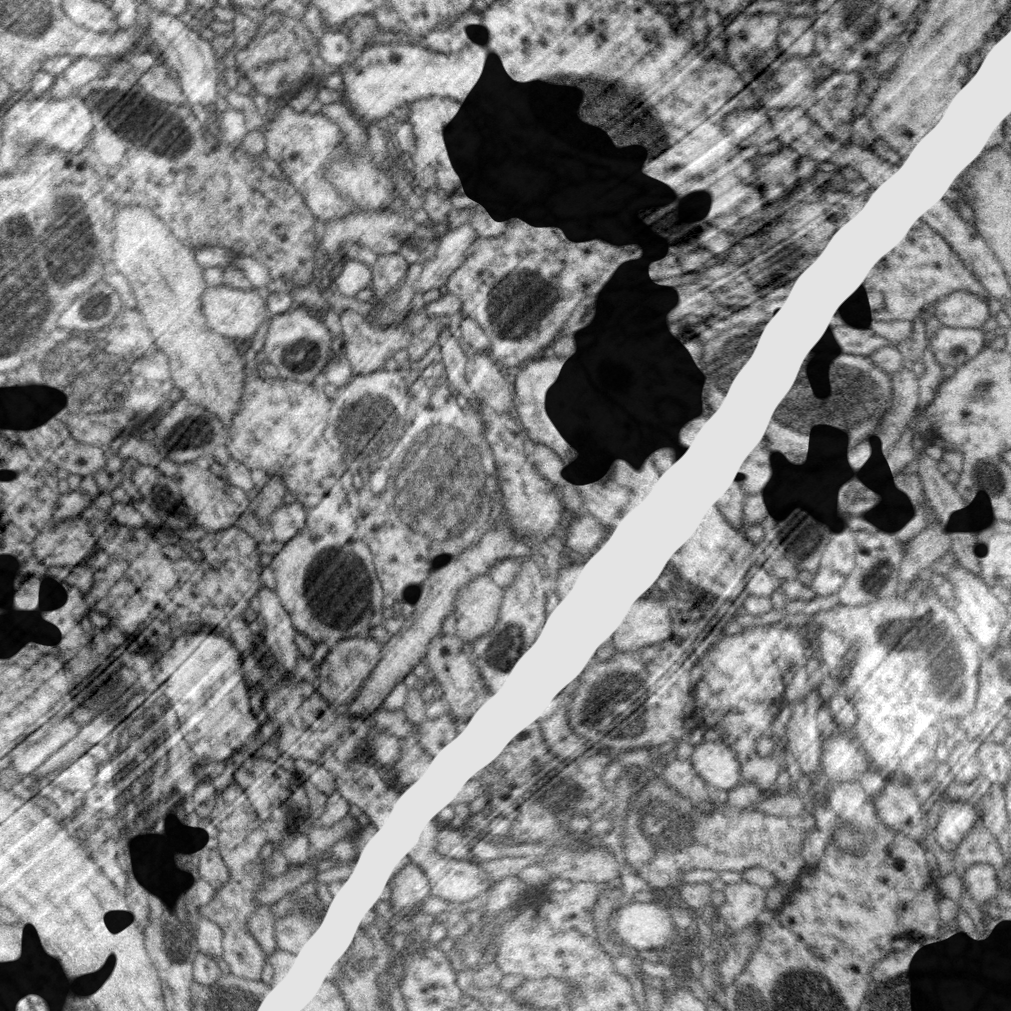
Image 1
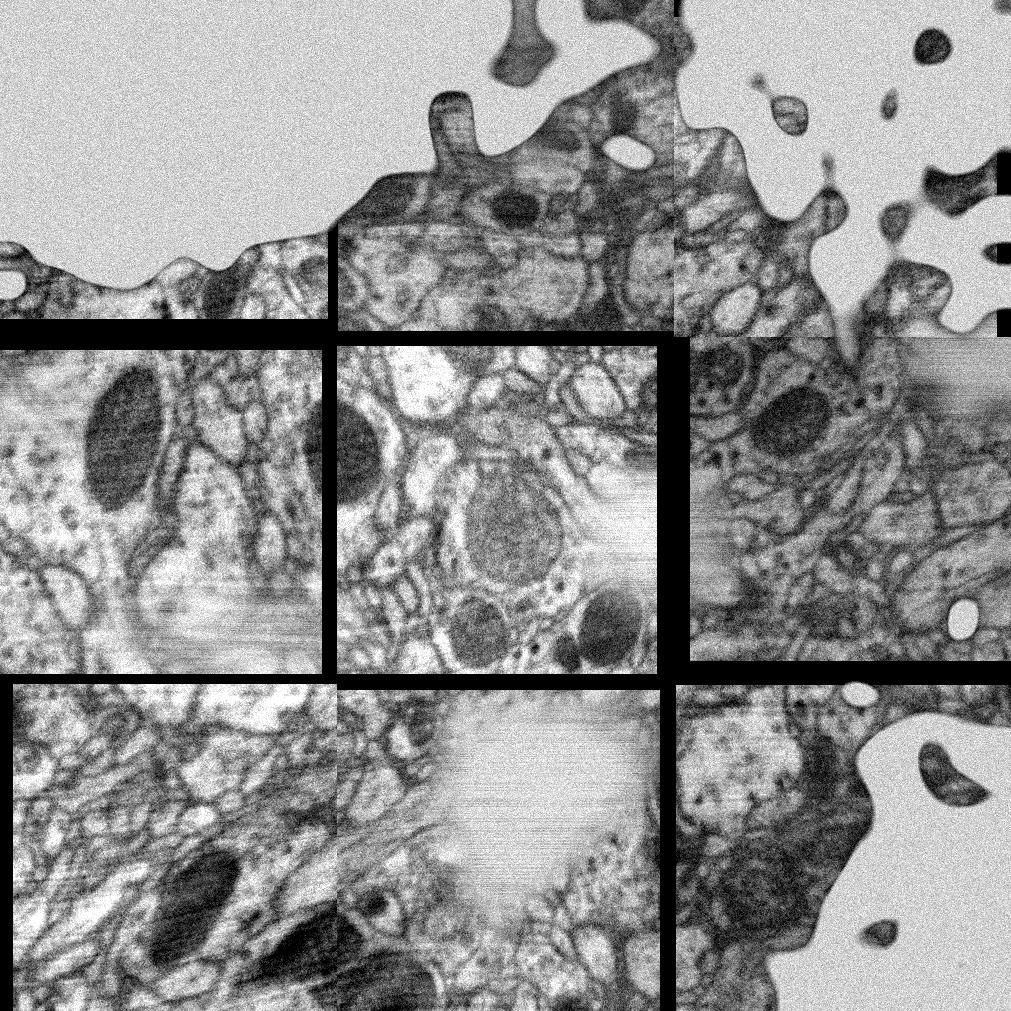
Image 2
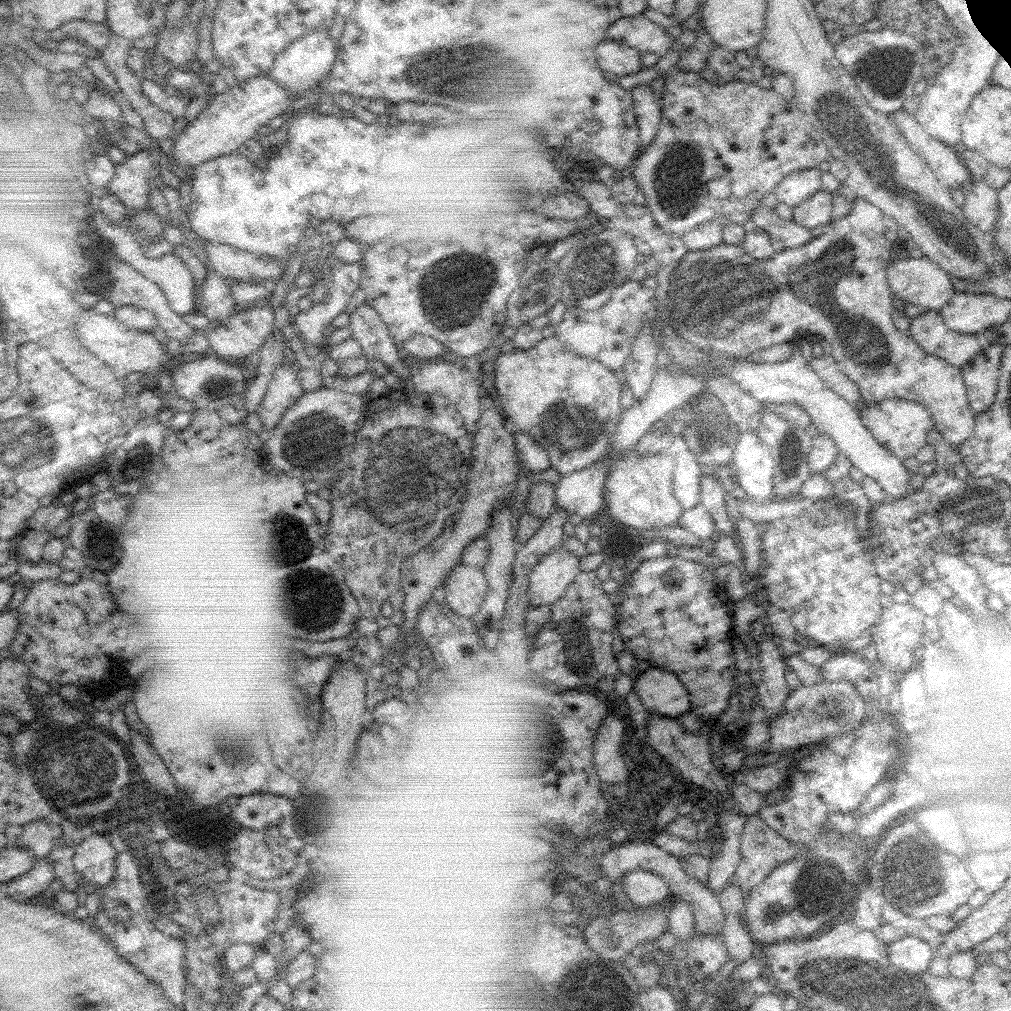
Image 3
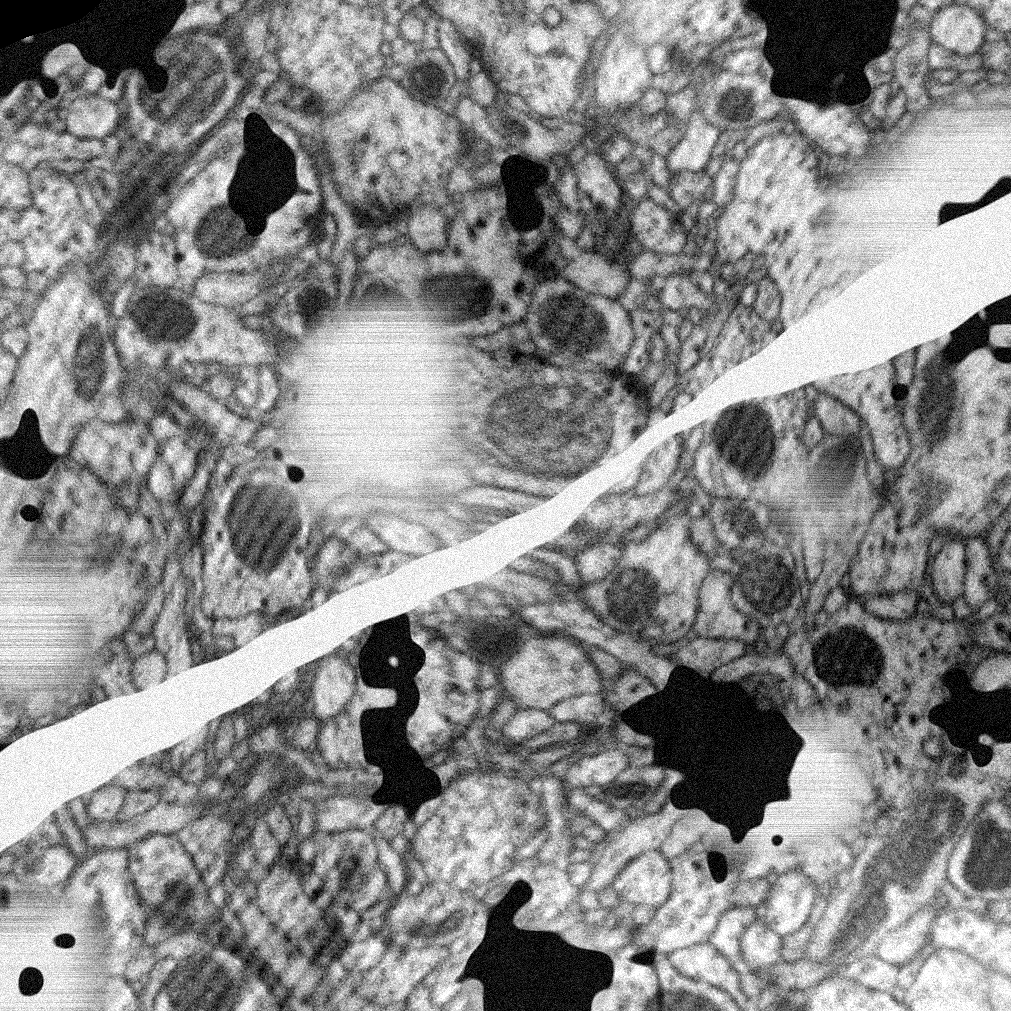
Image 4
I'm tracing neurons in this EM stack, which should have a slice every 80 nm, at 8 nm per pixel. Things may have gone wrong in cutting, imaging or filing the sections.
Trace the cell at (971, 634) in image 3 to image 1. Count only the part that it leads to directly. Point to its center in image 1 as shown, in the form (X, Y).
(993, 811)

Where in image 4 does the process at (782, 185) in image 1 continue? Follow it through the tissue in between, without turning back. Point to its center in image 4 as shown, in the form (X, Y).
(902, 606)

